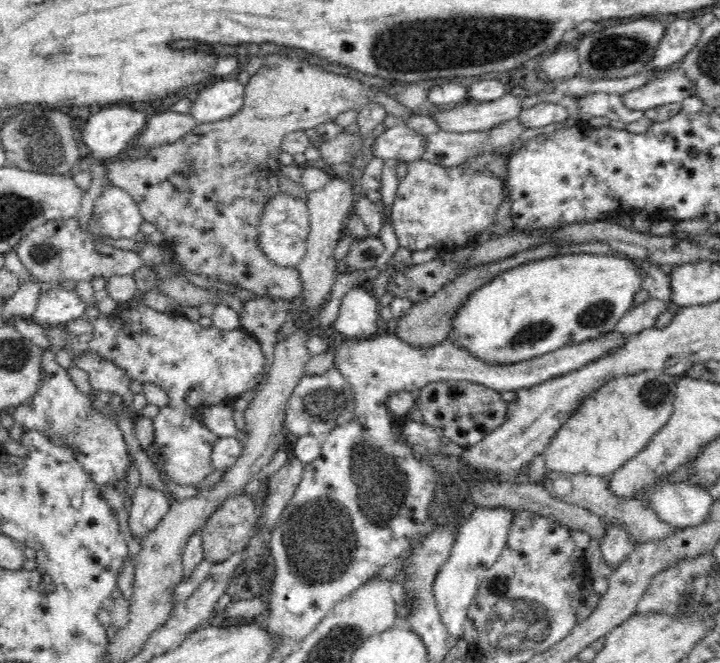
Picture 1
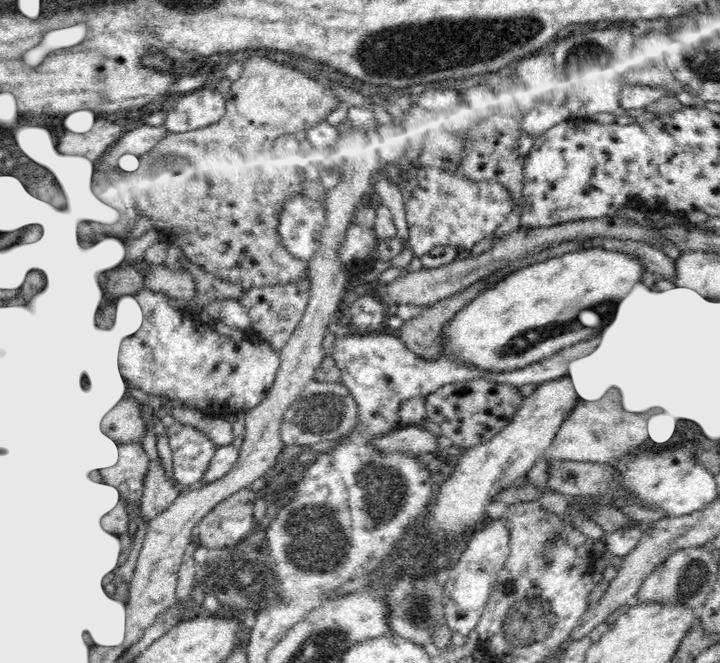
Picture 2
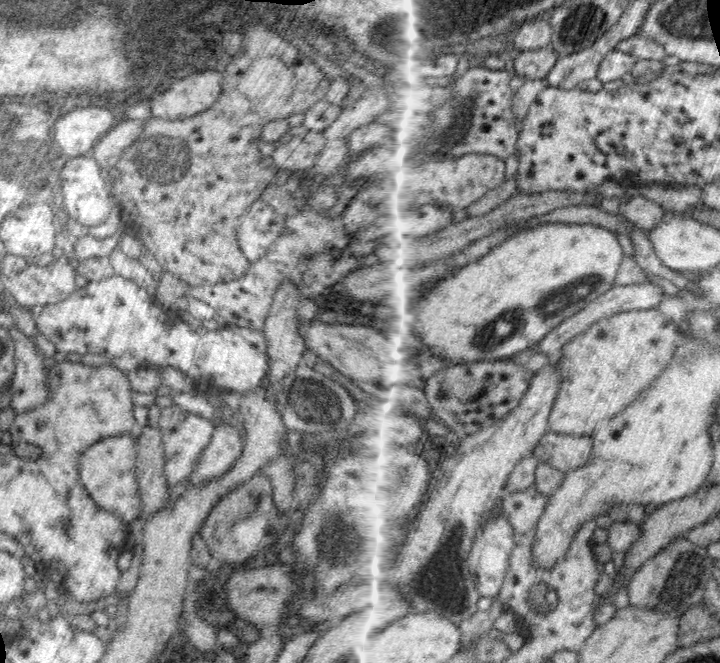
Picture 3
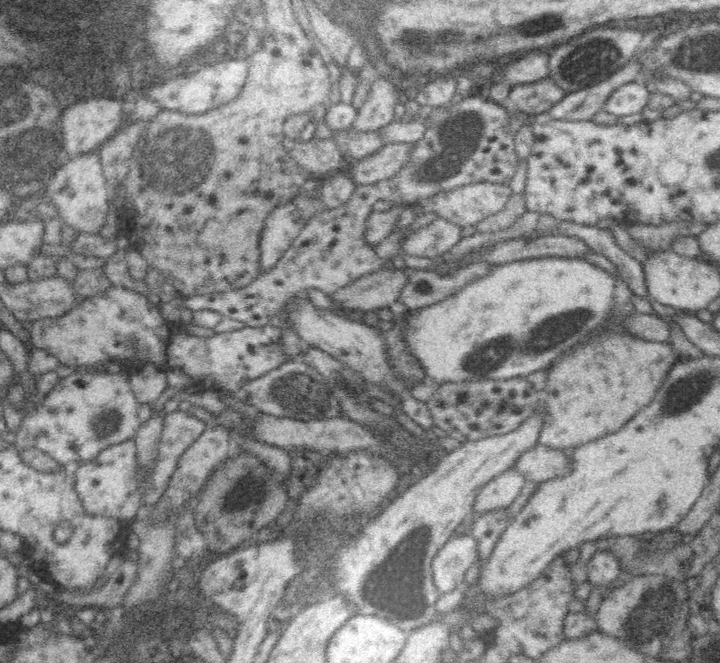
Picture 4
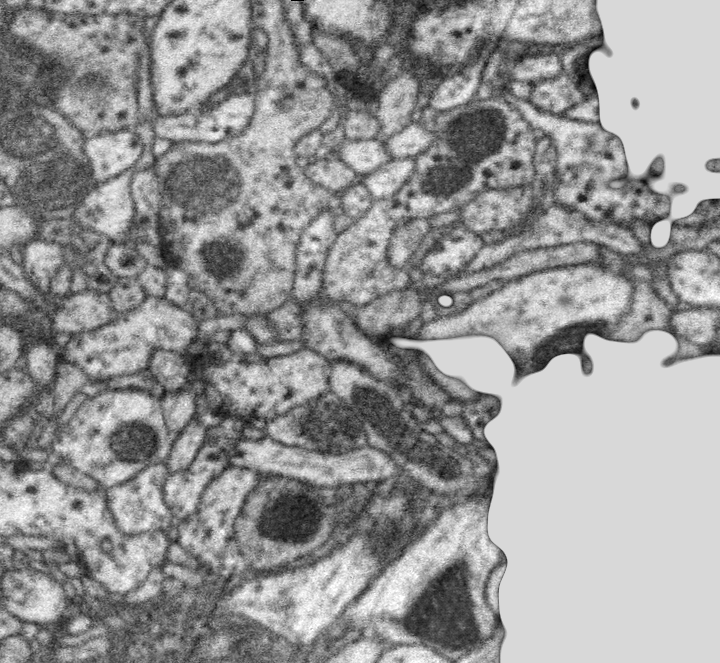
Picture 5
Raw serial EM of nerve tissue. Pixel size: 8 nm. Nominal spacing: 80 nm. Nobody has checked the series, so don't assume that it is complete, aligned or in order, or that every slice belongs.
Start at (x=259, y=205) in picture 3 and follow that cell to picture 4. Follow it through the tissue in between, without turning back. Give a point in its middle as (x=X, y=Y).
(x=283, y=225)

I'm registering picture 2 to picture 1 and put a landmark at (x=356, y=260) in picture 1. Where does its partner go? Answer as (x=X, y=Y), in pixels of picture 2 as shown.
(x=369, y=260)

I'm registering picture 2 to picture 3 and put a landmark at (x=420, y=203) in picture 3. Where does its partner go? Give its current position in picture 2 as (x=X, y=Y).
(x=436, y=234)

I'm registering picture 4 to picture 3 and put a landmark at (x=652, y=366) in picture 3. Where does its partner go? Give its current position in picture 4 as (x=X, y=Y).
(x=650, y=399)

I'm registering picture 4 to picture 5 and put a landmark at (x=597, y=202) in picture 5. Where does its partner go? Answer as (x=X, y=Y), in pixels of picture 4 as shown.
(x=572, y=198)

